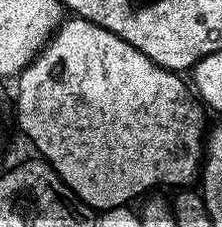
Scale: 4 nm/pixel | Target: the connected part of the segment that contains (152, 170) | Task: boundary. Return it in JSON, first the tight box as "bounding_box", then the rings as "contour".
{"bounding_box":[16,18,206,210],"contour":[[[68,18],[61,23],[52,35],[48,45],[37,54],[36,59],[24,67],[24,71],[18,77],[20,85],[16,88],[16,124],[24,131],[24,136],[37,148],[39,155],[51,164],[59,176],[74,190],[74,194],[83,204],[87,204],[93,210],[107,210],[127,205],[128,200],[135,196],[143,197],[151,193],[159,184],[180,184],[176,186],[188,186],[192,179],[199,177],[202,172],[204,159],[204,145],[206,143],[206,124],[204,128],[204,112],[201,101],[194,95],[193,89],[186,83],[183,75],[171,72],[168,68],[158,66],[142,50],[130,46],[118,34],[106,30],[89,20]]]}

